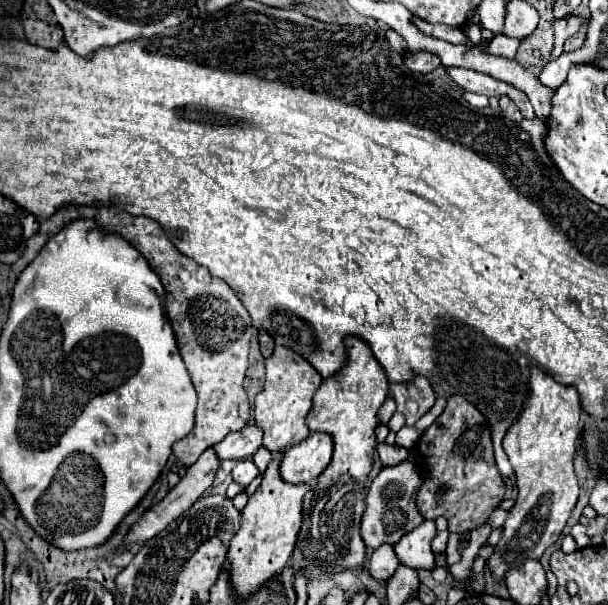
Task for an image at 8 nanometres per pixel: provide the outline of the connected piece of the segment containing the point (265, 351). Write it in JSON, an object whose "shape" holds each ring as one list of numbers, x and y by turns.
{"shape":[[259,330,259,346,261,346,261,354,263,354,265,358,269,358,271,352,273,352,275,342,271,340,271,336,269,336,267,330]]}

